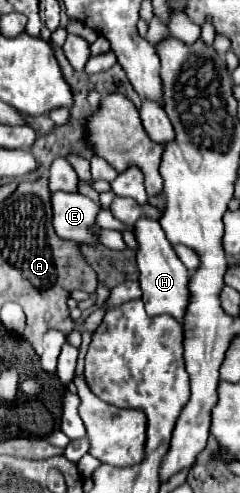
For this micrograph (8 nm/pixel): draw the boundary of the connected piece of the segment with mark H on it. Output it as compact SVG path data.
M139 219L135 225L135 237L139 241L139 251L137 251L137 265L139 265L139 285L143 291L141 301L145 303L147 315L173 315L177 321L183 321L183 313L187 307L189 291L189 271L185 265L179 261L175 255L171 243L167 241L159 221L151 219Z

